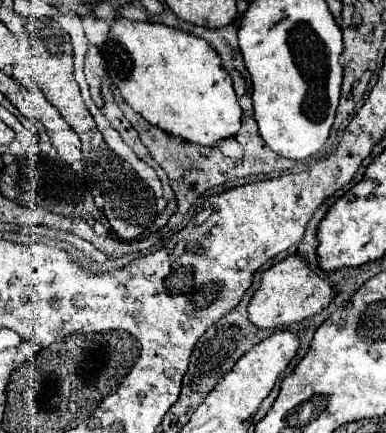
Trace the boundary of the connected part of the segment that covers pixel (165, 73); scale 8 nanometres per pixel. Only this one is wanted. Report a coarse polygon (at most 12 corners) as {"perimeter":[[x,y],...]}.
{"perimeter":[[116,19],[102,55],[150,125],[202,147],[242,107],[204,39]]}

